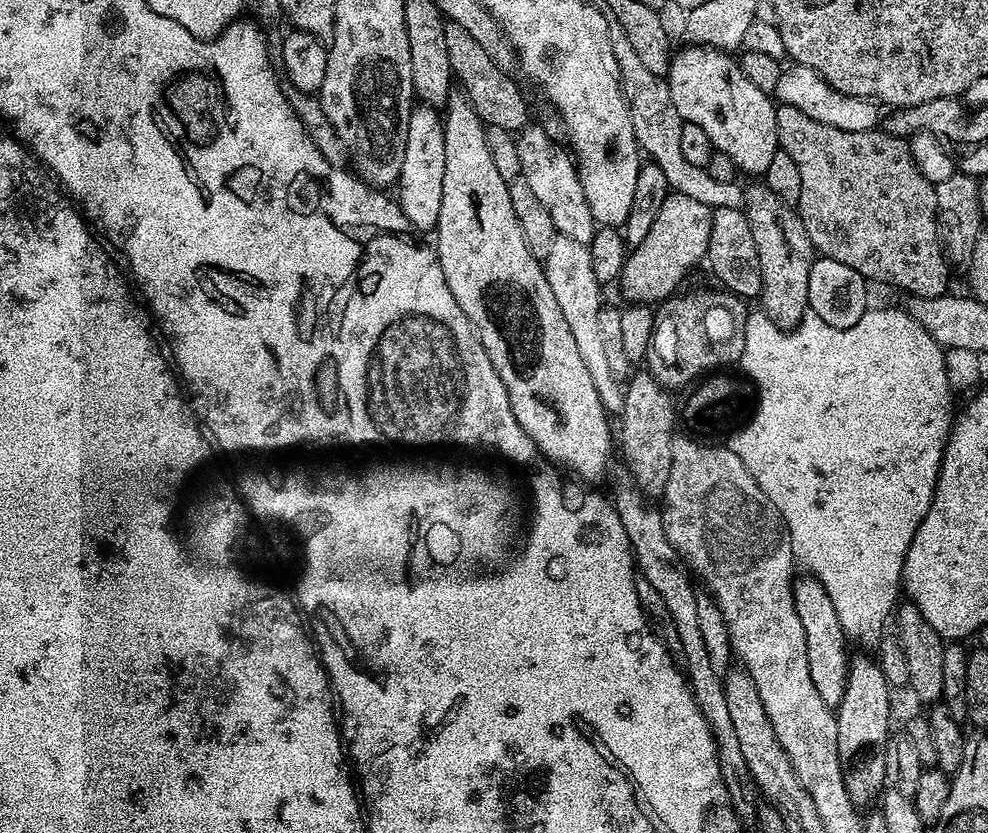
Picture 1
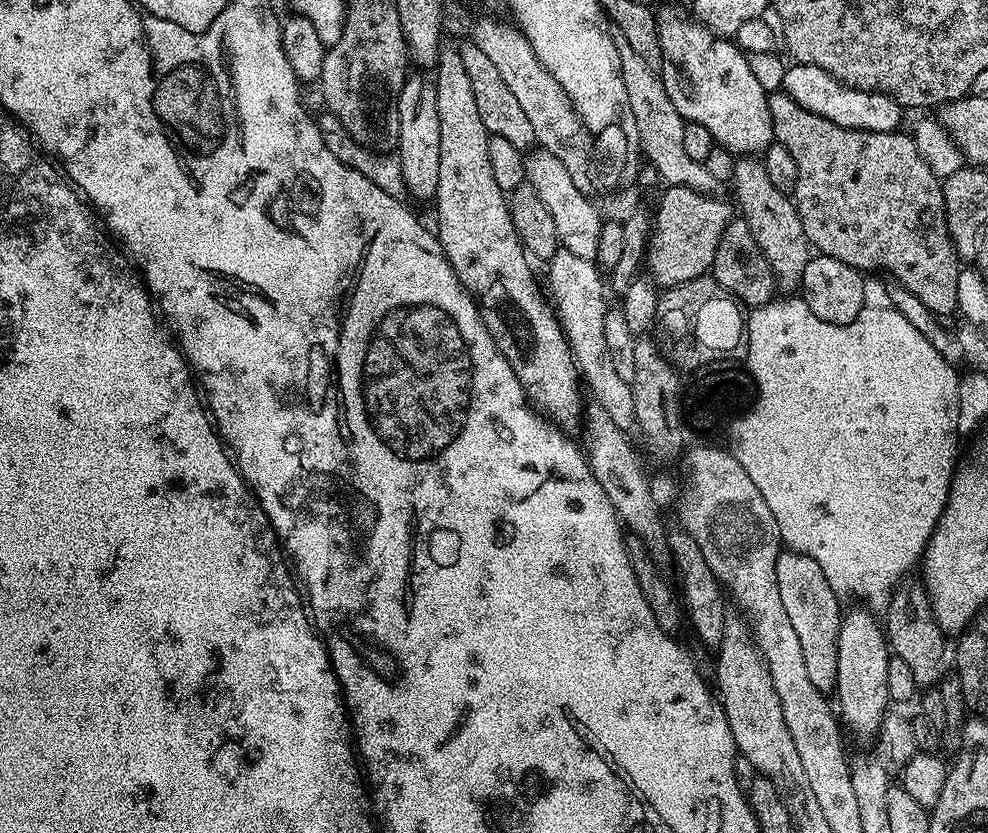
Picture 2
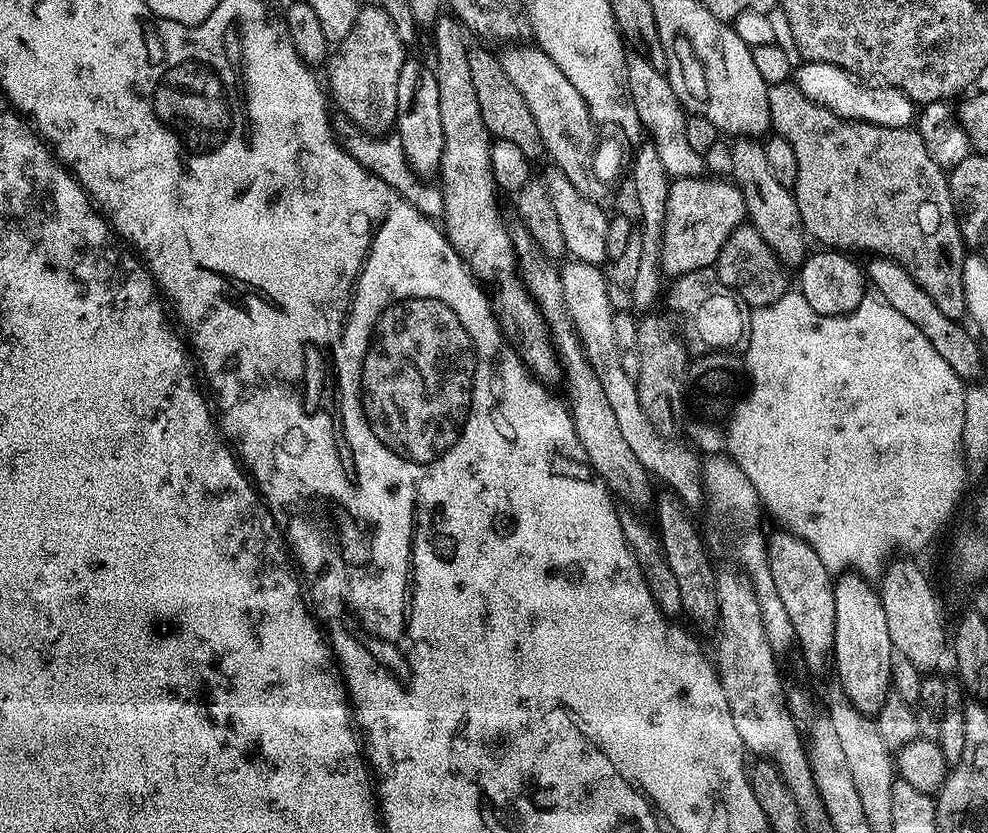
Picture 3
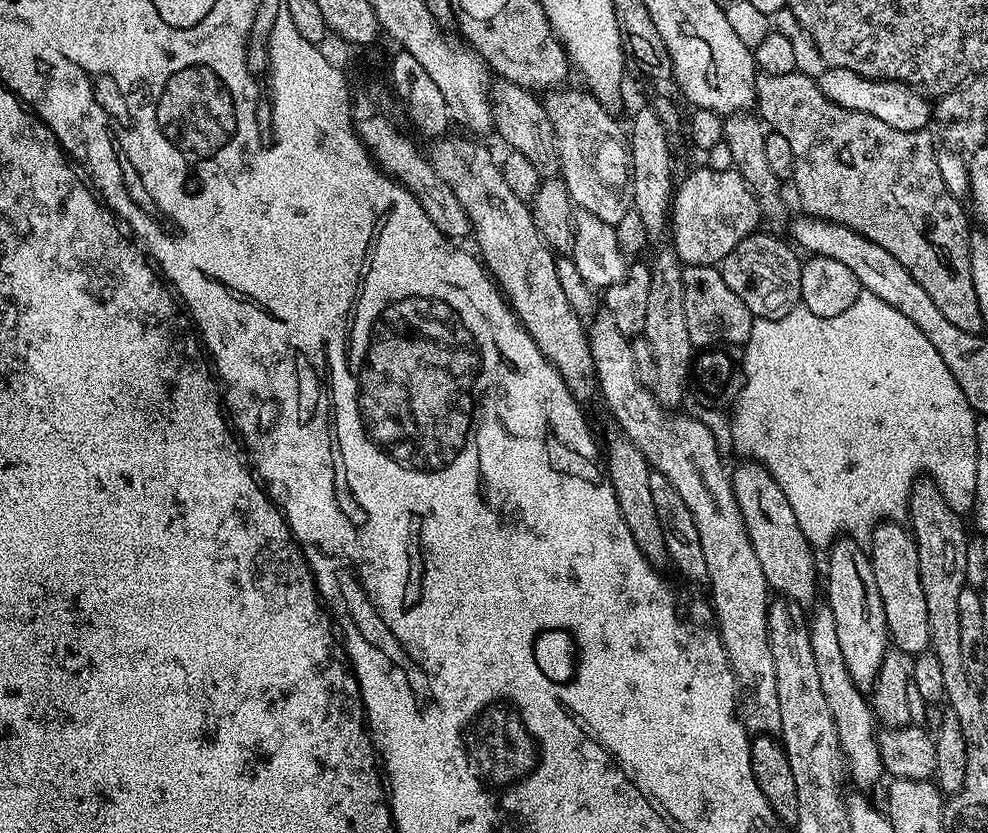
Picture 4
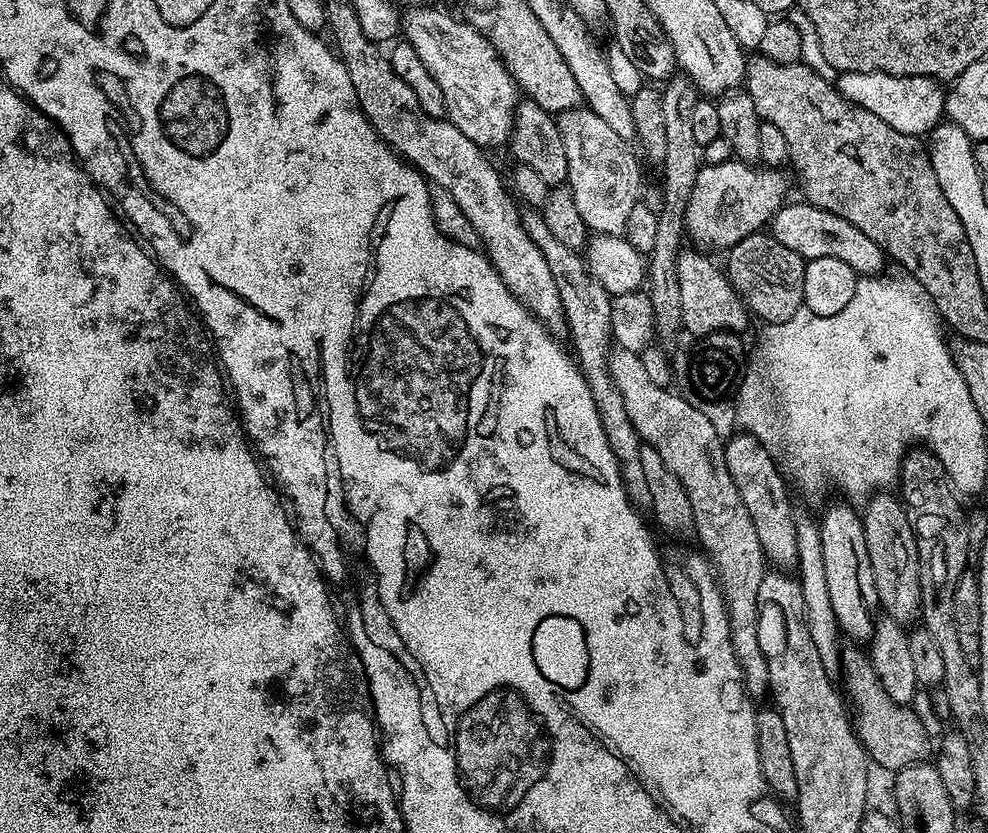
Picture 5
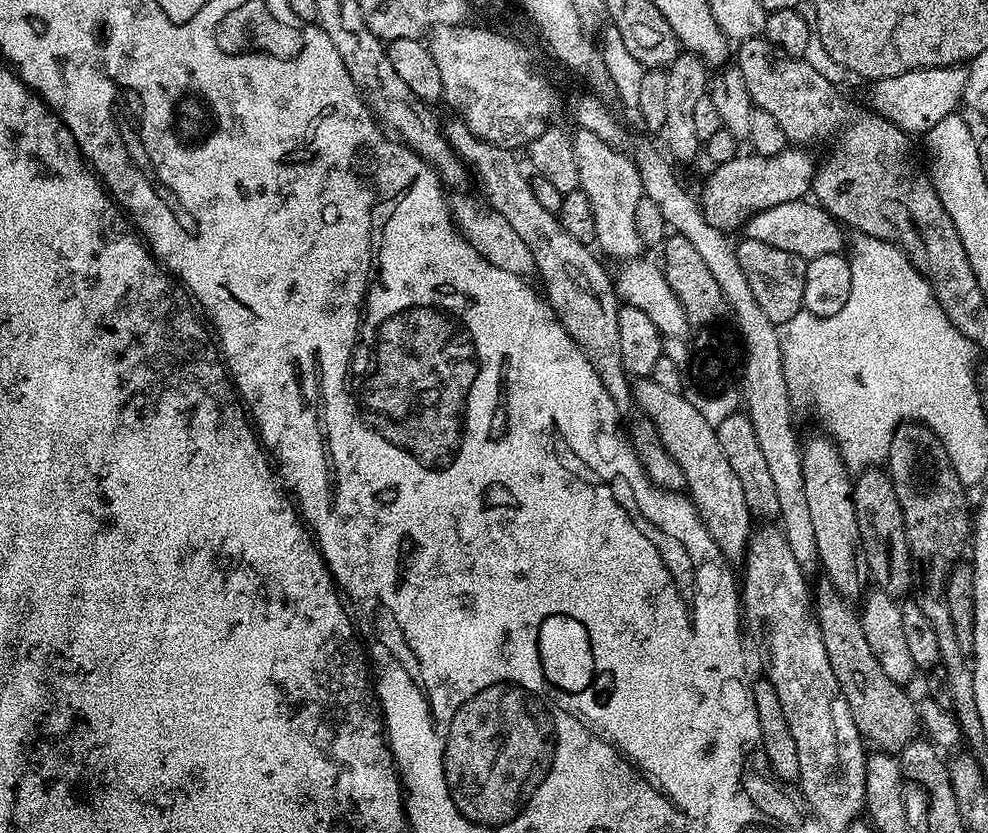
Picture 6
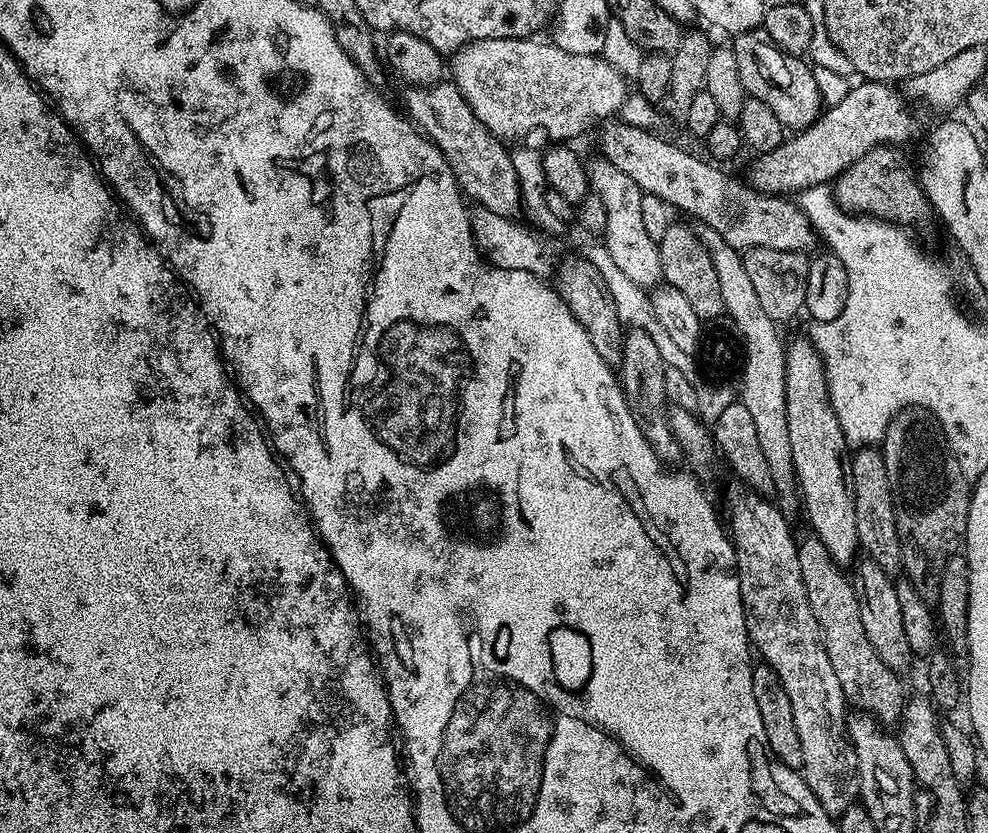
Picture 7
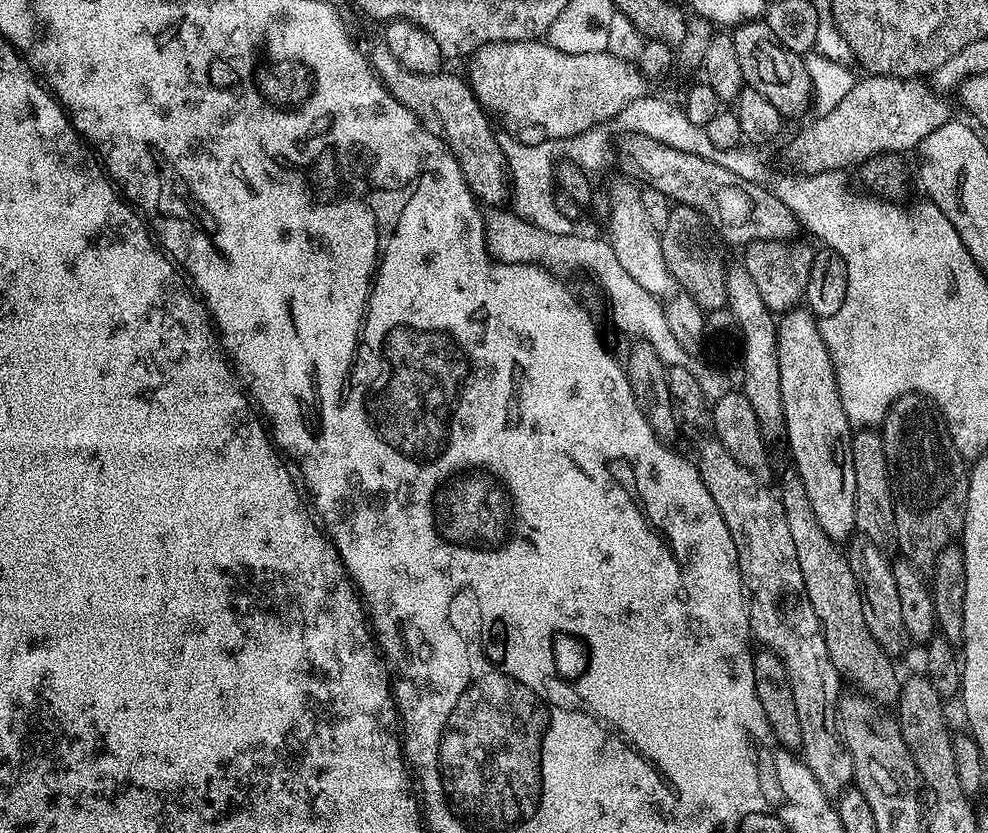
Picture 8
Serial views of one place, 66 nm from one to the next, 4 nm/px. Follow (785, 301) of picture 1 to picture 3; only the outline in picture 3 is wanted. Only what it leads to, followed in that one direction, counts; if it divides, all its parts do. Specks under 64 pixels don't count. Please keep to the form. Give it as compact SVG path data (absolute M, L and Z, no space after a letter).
M736 138L731 141L732 153L730 158L734 161L731 179L739 188L742 198L746 202L747 219L750 227L762 234L762 242L774 250L774 254L785 266L799 266L806 259L804 240L806 233L802 214L798 214L798 202L793 189L782 186L782 182L774 179L770 165L766 159L766 150L763 143L756 138Z

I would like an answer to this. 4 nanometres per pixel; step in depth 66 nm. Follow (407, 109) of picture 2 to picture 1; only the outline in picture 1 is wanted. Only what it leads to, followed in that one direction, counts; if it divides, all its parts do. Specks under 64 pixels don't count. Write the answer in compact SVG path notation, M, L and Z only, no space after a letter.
M413 107L406 130L406 158L402 158L402 170L398 181L398 203L402 214L417 233L431 233L435 229L438 210L442 210L442 177L445 170L446 138L441 115L435 108Z

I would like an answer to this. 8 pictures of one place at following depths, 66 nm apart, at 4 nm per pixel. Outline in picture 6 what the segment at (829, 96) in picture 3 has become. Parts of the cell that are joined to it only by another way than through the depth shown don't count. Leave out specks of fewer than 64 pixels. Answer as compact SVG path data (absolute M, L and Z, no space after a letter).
M964 66L955 68L919 68L906 74L882 78L871 85L872 104L877 113L885 120L896 124L909 134L926 134L942 118L953 115L961 107L968 69Z

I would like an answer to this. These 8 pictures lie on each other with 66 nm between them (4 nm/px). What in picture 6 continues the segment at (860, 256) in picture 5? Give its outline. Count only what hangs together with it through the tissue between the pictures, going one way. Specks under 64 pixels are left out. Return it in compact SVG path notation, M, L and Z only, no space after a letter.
M802 199L770 206L770 210L762 210L748 219L742 229L743 235L754 242L766 242L766 246L778 246L778 250L798 254L806 261L822 258L822 254L840 252L845 229L819 203L808 203L807 199Z

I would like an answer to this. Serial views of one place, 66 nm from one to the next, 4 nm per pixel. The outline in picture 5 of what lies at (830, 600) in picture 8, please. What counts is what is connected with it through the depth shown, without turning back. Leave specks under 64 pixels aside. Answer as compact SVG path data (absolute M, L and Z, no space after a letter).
M854 644L847 645L840 655L842 681L844 680L849 694L852 695L852 702L850 698L850 704L854 709L854 728L860 737L860 743L864 746L864 751L868 753L869 761L875 767L877 764L878 767L885 768L889 774L895 774L902 771L906 766L921 763L927 757L924 755L928 752L930 737L925 727L919 722L911 706L899 704L886 694L886 690L882 688L882 683L878 680L878 674L875 673L871 658L867 656L867 653L862 648L861 650L858 648L861 647Z

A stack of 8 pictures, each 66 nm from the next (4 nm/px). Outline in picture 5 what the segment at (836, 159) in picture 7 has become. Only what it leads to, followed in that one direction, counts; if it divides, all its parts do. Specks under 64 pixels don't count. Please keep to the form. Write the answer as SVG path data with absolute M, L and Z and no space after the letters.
M735 158L704 164L685 208L685 229L691 234L693 232L705 244L705 249L732 248L742 242L742 238L761 231L779 208L784 207L789 199L786 173L779 168L756 167Z

